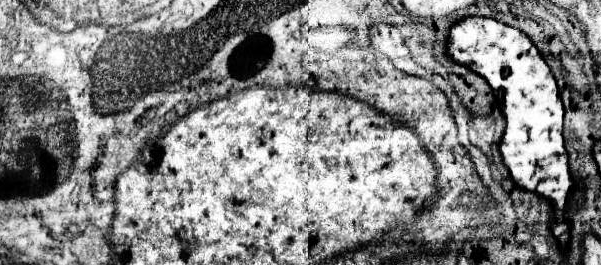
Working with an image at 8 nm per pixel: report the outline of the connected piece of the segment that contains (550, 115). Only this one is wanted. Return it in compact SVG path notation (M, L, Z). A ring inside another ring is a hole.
M467 16L449 28L445 54L451 62L467 66L475 74L483 76L489 86L493 86L497 104L501 106L501 112L507 120L507 128L499 146L503 162L517 186L551 200L555 208L553 234L561 246L565 246L565 230L569 230L569 226L563 222L561 214L567 206L569 190L573 190L571 172L567 166L569 156L561 134L565 110L555 78L541 52L531 42L531 38L517 28L493 18Z

